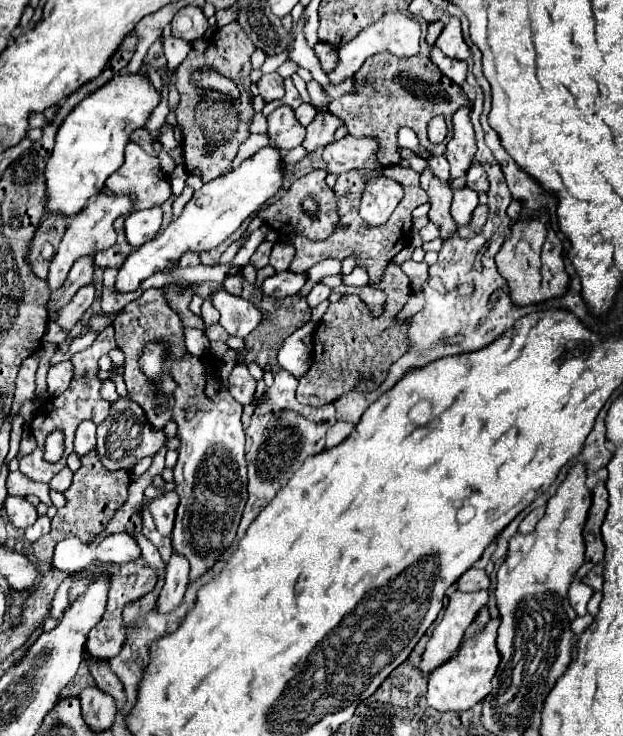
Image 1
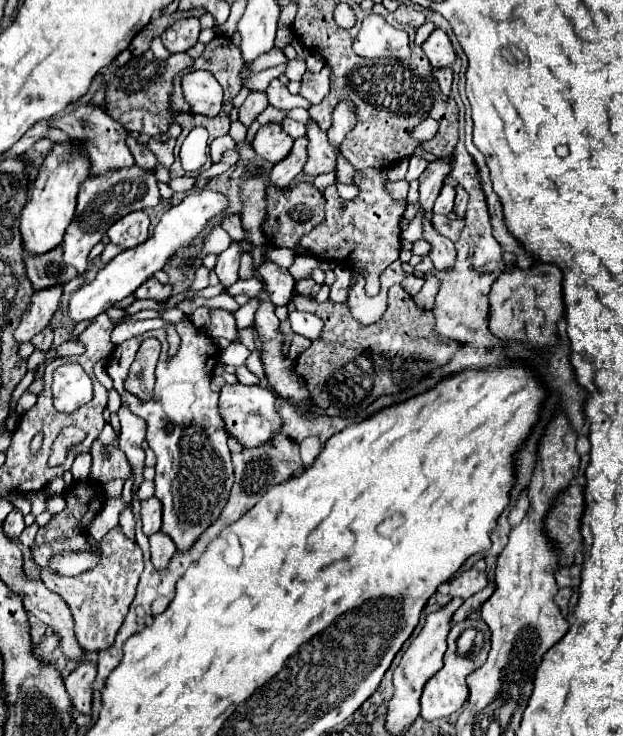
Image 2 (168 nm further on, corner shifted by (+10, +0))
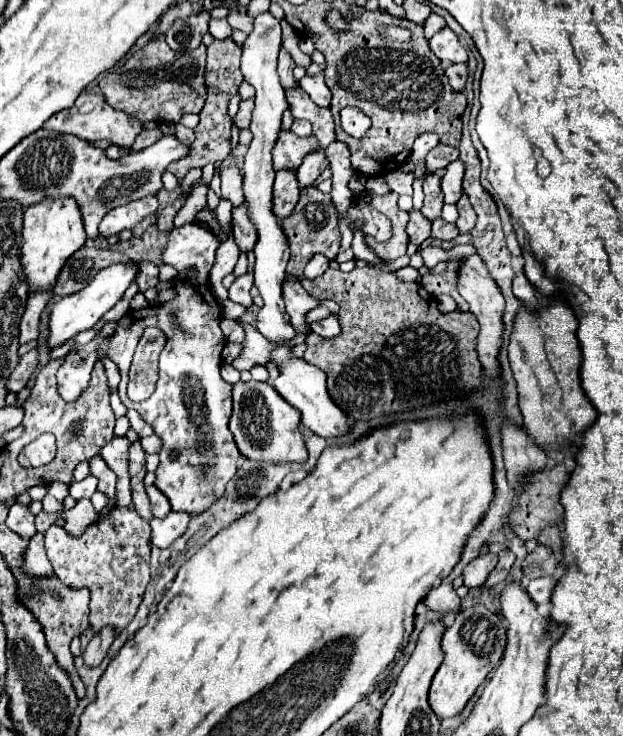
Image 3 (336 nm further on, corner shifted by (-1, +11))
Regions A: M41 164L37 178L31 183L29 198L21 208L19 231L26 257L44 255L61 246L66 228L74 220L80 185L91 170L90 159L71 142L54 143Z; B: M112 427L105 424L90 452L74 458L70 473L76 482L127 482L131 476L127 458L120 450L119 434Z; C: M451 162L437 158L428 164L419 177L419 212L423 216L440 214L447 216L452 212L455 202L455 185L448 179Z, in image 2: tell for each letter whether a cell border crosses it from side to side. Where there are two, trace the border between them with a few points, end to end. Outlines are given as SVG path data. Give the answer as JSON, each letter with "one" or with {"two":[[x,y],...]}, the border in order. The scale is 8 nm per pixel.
{"A":"one","B":{"two":[[89,453],[90,473],[93,481]]},"C":{"two":[[447,178],[433,202],[431,209],[433,213]]}}

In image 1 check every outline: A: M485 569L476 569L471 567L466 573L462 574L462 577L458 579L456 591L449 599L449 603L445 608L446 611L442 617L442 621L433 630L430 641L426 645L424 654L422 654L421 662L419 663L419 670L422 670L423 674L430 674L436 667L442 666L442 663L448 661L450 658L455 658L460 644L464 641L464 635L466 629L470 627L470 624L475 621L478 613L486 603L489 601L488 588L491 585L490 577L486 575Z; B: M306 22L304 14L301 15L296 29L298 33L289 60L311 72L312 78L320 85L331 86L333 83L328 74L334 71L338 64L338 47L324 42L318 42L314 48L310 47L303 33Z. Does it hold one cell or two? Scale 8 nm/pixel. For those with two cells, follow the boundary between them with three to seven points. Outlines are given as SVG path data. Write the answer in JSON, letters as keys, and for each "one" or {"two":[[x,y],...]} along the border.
{"A":{"two":[[459,590],[476,591],[481,588],[487,590]]},"B":{"two":[[313,48],[321,68],[327,74]]}}

